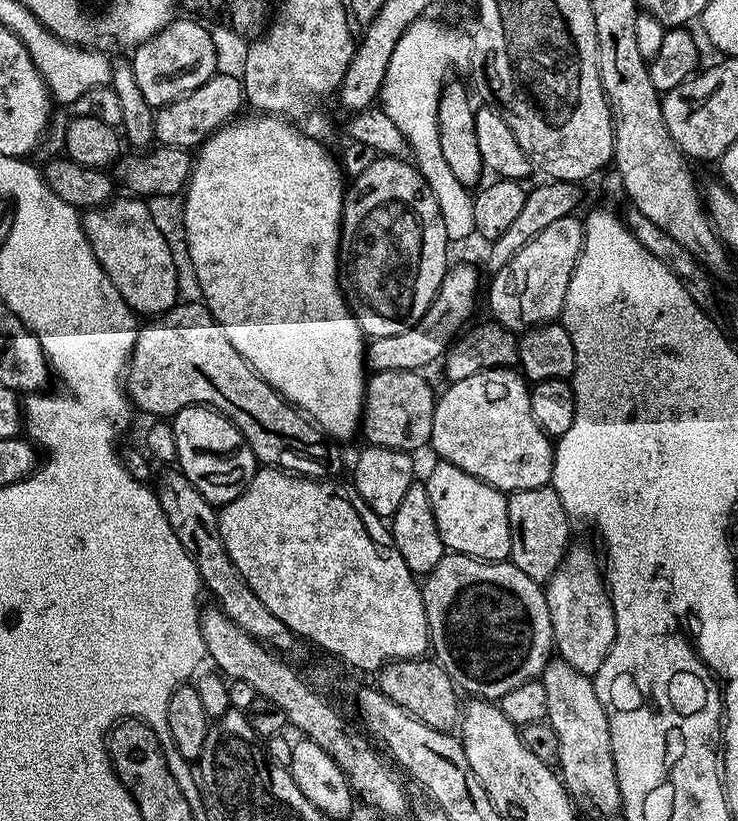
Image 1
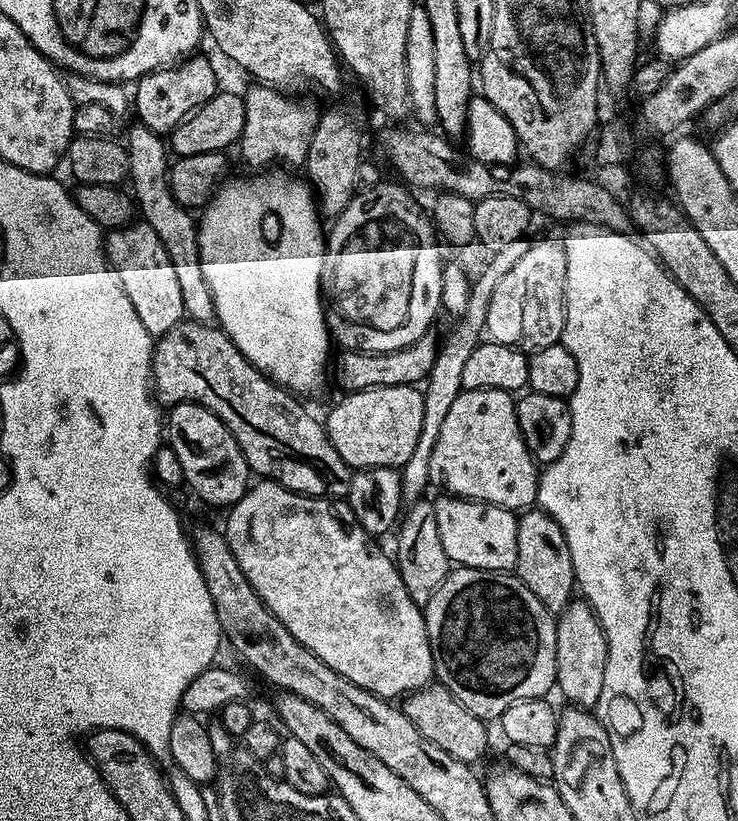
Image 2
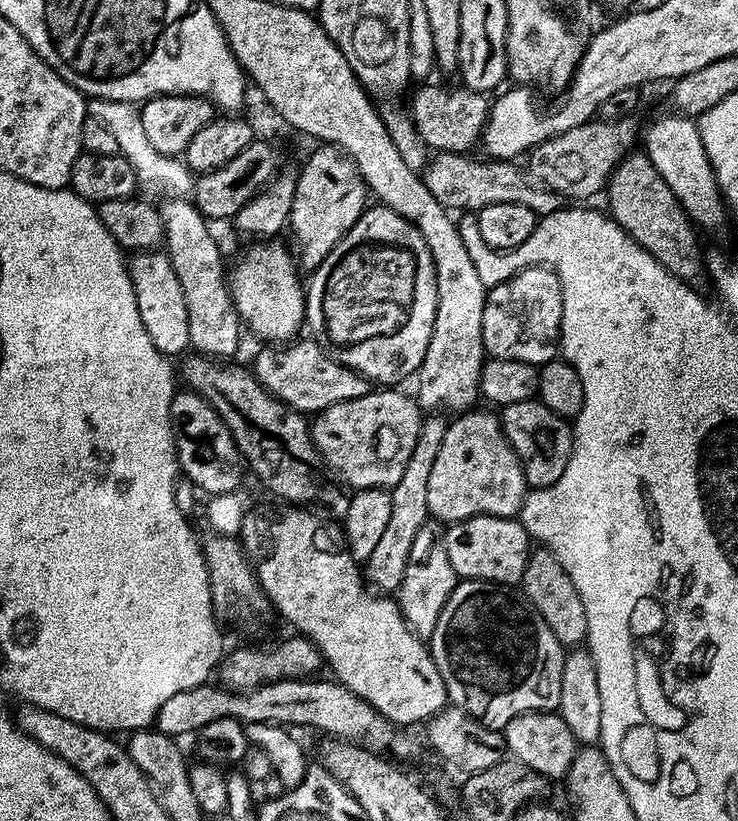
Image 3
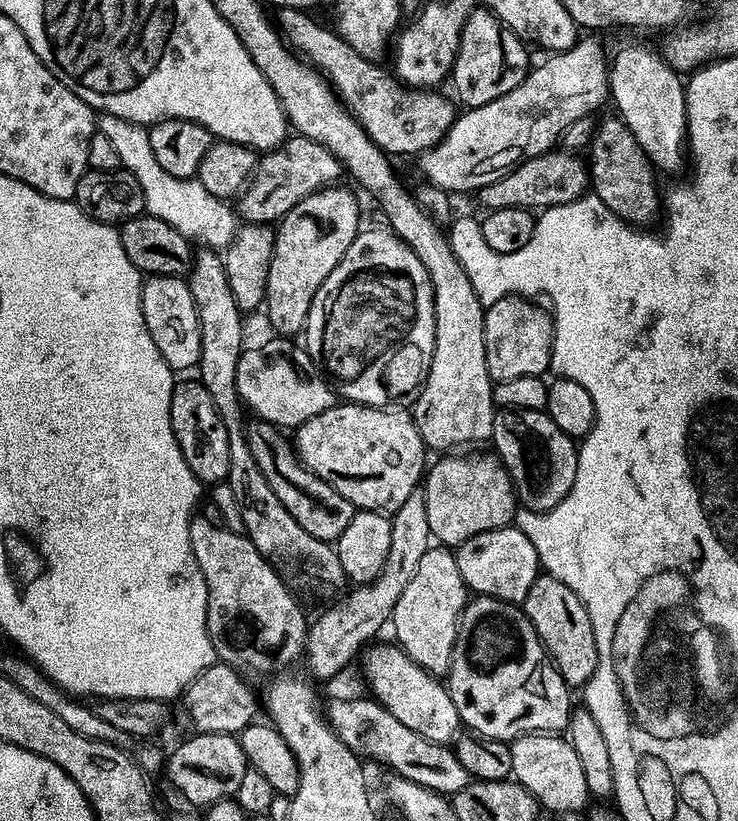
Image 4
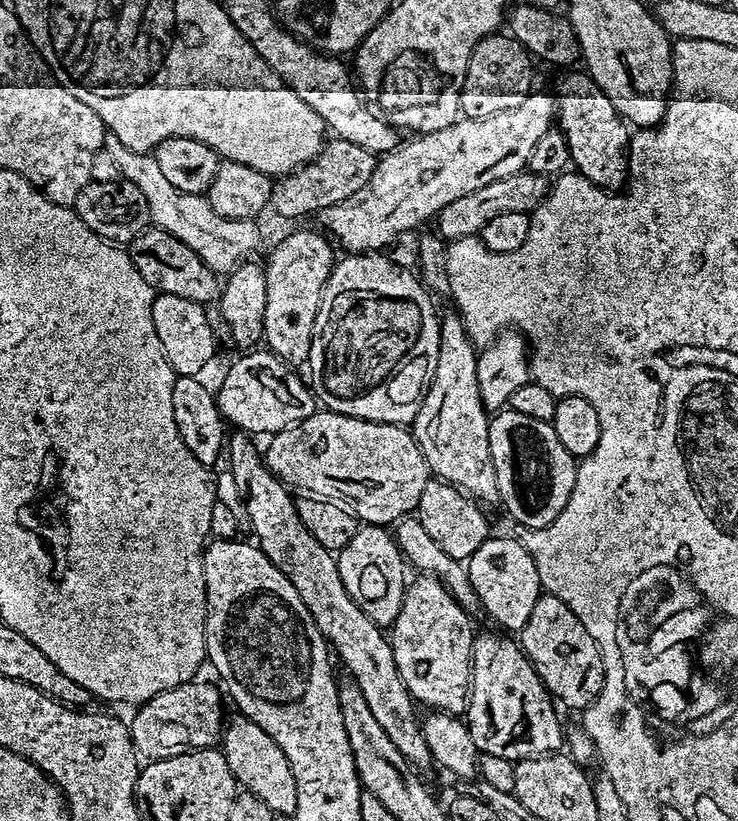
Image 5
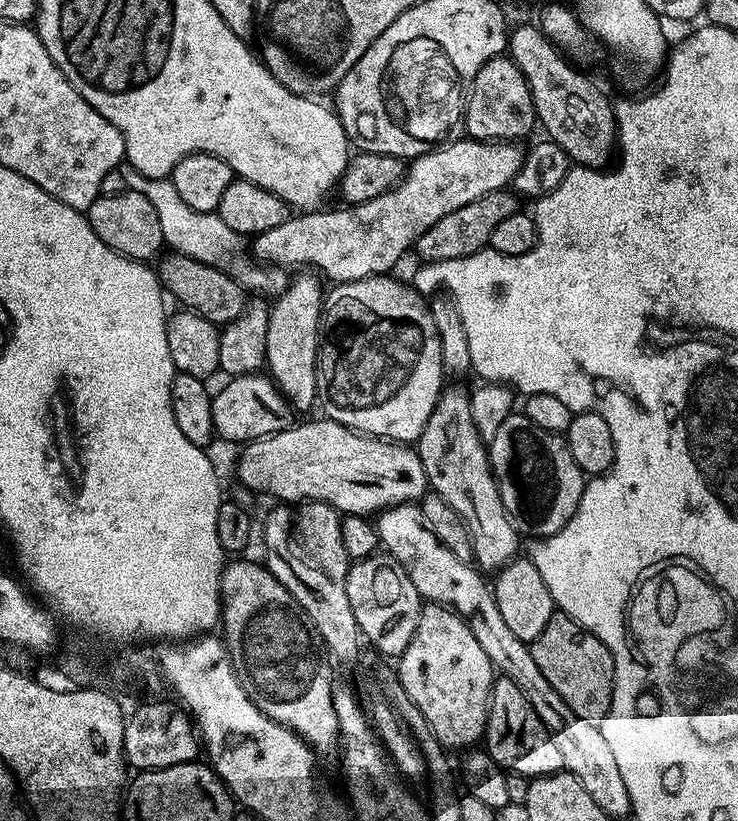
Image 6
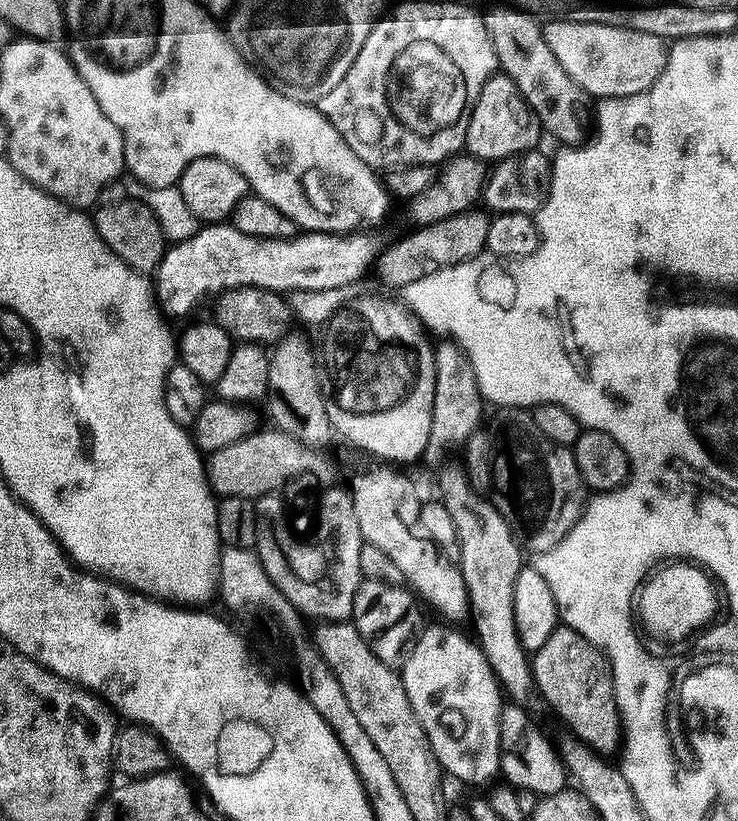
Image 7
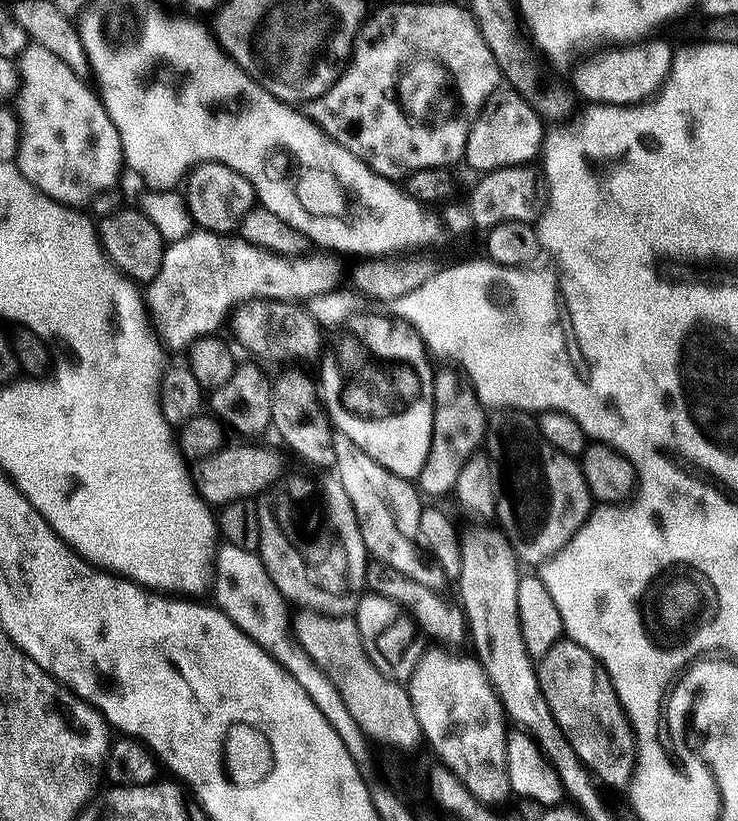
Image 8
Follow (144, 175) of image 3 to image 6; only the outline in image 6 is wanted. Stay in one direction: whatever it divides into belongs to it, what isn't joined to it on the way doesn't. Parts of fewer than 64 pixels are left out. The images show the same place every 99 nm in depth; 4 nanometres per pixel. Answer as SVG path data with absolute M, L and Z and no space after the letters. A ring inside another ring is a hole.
M125 167L123 173L129 189L142 194L142 198L147 198L150 201L150 206L154 206L154 211L158 213L158 222L162 226L165 245L173 244L171 247L182 253L183 256L223 268L248 292L254 290L256 292L253 293L261 294L270 300L275 300L286 292L290 279L289 271L279 265L262 265L251 260L247 255L245 255L246 257L240 256L242 237L234 230L230 230L230 226L226 226L226 222L222 222L219 214L190 210L190 206L186 206L186 202L182 202L178 190L174 190L171 179L151 180L130 167Z

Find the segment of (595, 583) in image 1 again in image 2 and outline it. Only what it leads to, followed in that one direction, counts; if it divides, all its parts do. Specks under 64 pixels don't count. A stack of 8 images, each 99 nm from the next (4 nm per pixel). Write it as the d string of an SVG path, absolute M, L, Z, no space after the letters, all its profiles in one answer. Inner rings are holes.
M573 599L559 613L556 620L556 683L562 695L568 699L569 705L595 709L602 694L602 678L606 678L606 658L608 657L608 643L606 634L592 613L592 607L583 599Z

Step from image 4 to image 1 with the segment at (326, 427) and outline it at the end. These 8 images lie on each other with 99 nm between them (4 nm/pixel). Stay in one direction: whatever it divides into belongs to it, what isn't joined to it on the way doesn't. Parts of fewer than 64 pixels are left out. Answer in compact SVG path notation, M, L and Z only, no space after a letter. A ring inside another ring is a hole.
M410 370L372 372L364 386L362 436L374 446L415 453L432 439L437 393L428 385L427 375Z

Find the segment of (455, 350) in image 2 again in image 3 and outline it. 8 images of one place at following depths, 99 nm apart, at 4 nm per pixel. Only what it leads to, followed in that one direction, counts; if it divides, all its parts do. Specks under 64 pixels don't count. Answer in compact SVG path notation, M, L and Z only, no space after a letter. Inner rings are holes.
M440 414L429 415L420 425L418 441L402 474L391 491L390 521L385 527L374 553L364 562L364 574L367 581L380 588L382 592L394 592L404 580L406 562L409 561L410 548L413 546L414 535L430 518L427 503L427 479L430 478L431 467L438 456L439 447L448 429L447 419Z

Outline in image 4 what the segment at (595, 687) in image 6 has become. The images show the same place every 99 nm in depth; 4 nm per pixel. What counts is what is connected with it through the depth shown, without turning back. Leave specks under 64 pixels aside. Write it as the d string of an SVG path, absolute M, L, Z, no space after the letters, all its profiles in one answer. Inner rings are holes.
M541 574L537 576L534 586L530 586L530 594L526 594L522 607L545 652L558 674L562 674L562 678L568 683L569 689L583 689L596 675L598 646L594 642L594 626L582 598L578 598L578 594L574 594L574 590L566 586L566 582L558 582L558 578Z

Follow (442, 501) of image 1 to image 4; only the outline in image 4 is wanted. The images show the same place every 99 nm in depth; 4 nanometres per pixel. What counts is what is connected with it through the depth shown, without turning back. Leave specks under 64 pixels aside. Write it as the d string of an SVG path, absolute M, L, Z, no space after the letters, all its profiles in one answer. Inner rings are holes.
M515 526L474 534L474 538L462 542L455 549L455 554L458 570L469 590L482 596L492 596L495 600L504 600L507 604L523 605L526 594L530 594L530 586L534 586L542 572L534 542L530 542L530 538L526 538L526 534Z

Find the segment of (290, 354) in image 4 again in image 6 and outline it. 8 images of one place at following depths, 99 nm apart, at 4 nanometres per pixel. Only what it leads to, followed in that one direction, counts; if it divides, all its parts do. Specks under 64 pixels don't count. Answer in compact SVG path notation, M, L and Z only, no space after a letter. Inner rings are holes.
M253 374L250 376L234 376L227 381L228 385L212 396L212 417L216 427L215 435L224 440L233 440L236 446L243 446L249 440L261 440L263 436L272 436L275 432L281 432L293 427L294 409L288 399L280 393L272 377L267 374Z

